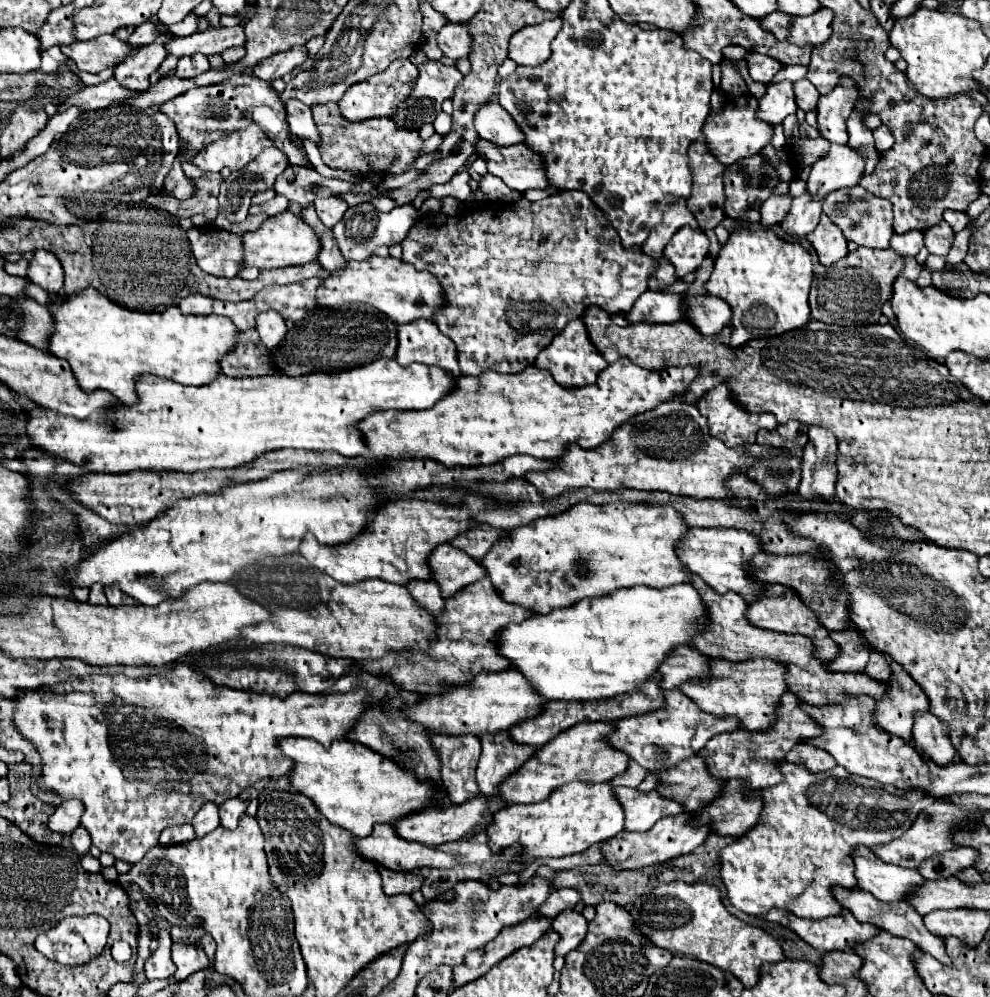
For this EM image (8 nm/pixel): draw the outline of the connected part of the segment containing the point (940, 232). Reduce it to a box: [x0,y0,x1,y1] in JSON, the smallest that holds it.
[925,222,955,256]

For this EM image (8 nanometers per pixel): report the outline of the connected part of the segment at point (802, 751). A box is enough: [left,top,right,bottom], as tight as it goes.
[787,742,835,772]

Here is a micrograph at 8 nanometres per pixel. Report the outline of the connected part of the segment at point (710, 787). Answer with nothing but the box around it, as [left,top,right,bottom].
[657,756,723,812]

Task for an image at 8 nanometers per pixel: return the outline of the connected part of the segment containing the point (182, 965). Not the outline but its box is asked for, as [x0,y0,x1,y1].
[171,942,209,980]

